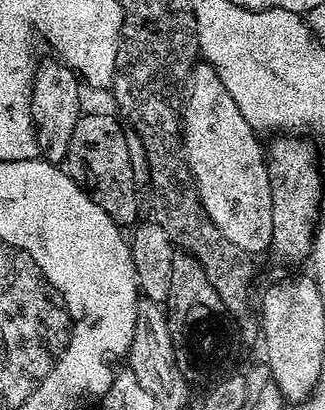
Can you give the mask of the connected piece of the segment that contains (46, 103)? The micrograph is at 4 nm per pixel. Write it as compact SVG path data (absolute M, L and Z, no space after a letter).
M53 60L54 62L46 62L37 67L34 72L34 87L32 88L32 92L30 93L30 119L34 121L34 139L38 141L38 149L37 153L41 155L43 159L47 162L53 162L55 164L65 163L66 153L68 152L68 148L72 144L72 132L76 132L76 124L78 123L78 119L80 115L83 113L84 107L82 107L82 94L78 91L78 86L80 87L80 78L79 75L75 74L73 70L70 69L69 66L66 65L65 62L61 60Z

